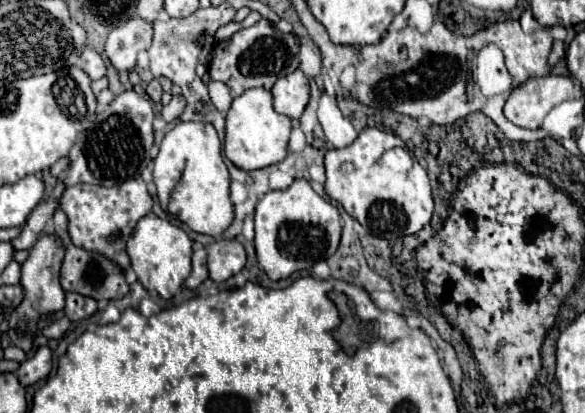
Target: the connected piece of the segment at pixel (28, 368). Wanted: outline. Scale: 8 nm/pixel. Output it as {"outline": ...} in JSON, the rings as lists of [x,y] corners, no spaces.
{"outline":[[[41,347],[33,359],[23,361],[17,369],[17,377],[19,377],[19,383],[23,387],[35,385],[37,381],[47,379],[49,373],[51,373],[51,351],[49,351],[49,347]]]}

